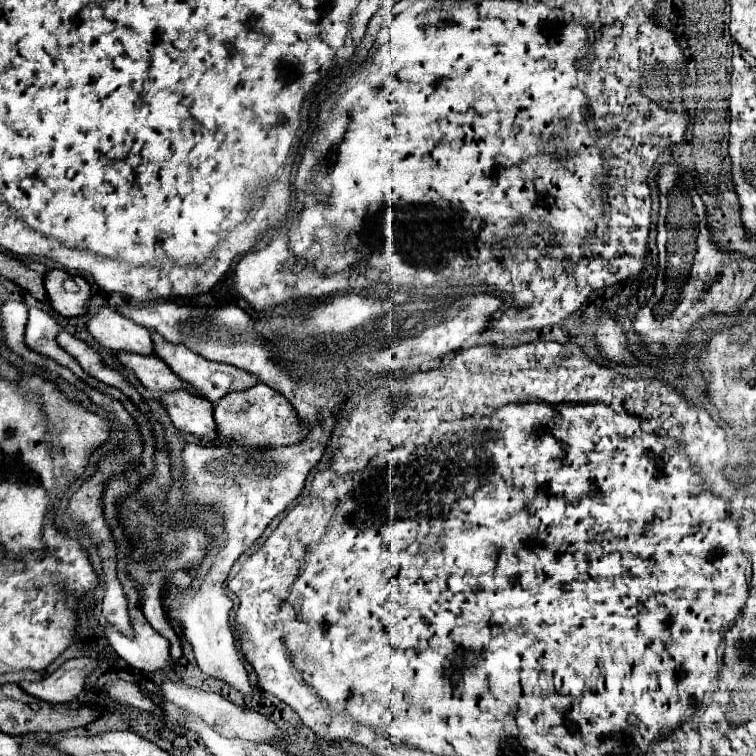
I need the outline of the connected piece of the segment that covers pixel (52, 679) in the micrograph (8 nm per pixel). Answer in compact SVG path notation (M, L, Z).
M74 658L64 662L54 674L40 682L20 682L30 696L46 700L50 704L68 704L72 702L84 688L86 676L96 668L96 662L90 658Z

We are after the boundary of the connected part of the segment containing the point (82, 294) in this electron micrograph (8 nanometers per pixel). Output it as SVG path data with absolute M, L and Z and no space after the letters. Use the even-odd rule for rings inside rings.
M48 270L46 272L46 278L44 278L44 286L46 286L46 296L48 296L48 302L50 306L62 314L62 316L80 316L84 314L84 306L86 306L86 300L90 298L90 286L88 282L82 278L82 276L70 276L68 272L64 270ZM66 276L68 280L74 280L78 290L76 292L70 292L64 288L64 282L66 282Z

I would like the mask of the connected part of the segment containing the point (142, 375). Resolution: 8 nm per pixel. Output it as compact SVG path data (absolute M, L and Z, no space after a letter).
M118 352L116 360L134 372L134 376L142 382L144 388L148 390L160 390L160 392L170 392L170 390L182 390L186 384L174 376L174 372L156 356L142 356L134 352Z

